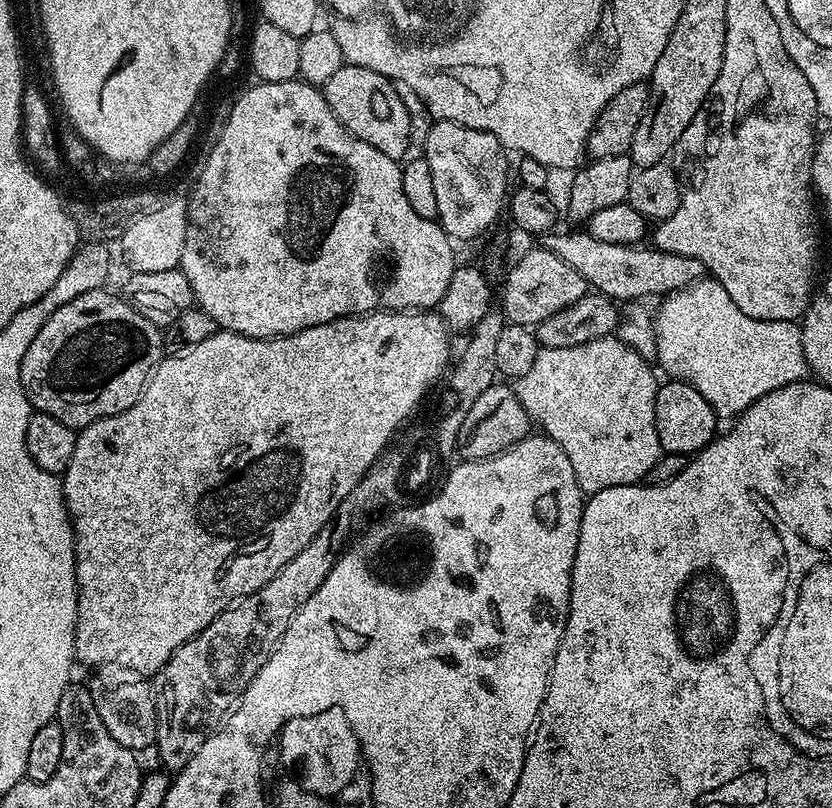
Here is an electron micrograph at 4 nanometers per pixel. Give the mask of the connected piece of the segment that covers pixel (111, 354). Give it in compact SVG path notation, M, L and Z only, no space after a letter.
M108 291L78 294L78 298L56 308L42 330L38 330L38 338L30 342L26 358L22 358L20 377L26 398L32 403L33 409L50 414L50 418L58 418L58 422L73 430L130 410L130 406L134 406L134 402L138 402L144 393L149 376L166 352L161 329L142 318L142 314L138 314L138 310L134 310L127 299L119 295L116 297Z

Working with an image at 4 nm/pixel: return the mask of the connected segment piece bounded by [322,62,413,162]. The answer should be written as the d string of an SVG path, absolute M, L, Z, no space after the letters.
M345 62L330 77L330 82L322 85L322 91L330 110L334 110L338 122L342 122L342 126L350 134L354 134L362 142L370 142L374 150L382 150L382 154L397 162L403 161L409 155L408 144L413 143L410 114L395 83L388 77Z

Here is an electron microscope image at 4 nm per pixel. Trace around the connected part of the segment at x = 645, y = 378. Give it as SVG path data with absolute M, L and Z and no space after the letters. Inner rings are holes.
M610 335L603 336L602 338L594 338L590 342L582 342L580 346L540 348L534 358L534 363L530 366L530 370L526 370L526 374L515 377L514 391L518 402L522 402L529 421L535 427L537 424L540 427L537 429L543 435L549 436L554 443L562 446L566 458L570 458L570 466L574 466L574 478L578 478L578 486L581 493L591 494L598 490L606 490L610 486L626 486L627 484L641 483L647 477L648 471L660 461L662 449L658 442L658 430L656 429L656 419L654 418L658 379L656 380L655 374L652 373L652 368L653 365L649 361L642 359L631 346L624 344L615 335Z

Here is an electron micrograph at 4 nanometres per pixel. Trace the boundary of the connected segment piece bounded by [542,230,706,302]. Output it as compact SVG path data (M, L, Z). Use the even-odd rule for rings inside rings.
M553 230L543 237L543 247L549 248L566 266L574 266L578 274L599 295L607 296L613 302L640 302L643 296L663 298L671 293L689 288L698 280L705 279L706 269L698 258L686 258L682 254L663 252L655 246L637 246L635 244L615 244L598 242L587 230L580 232L560 232Z

